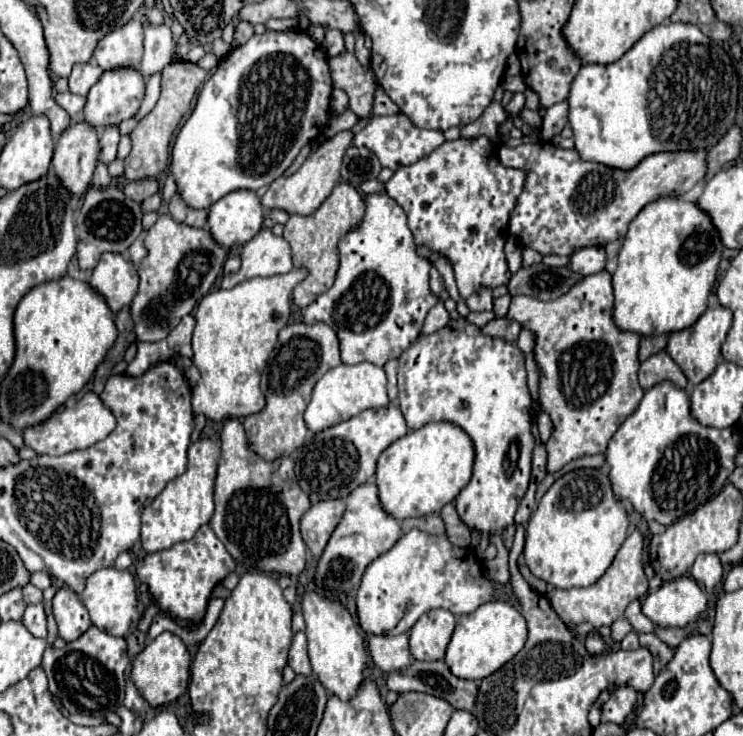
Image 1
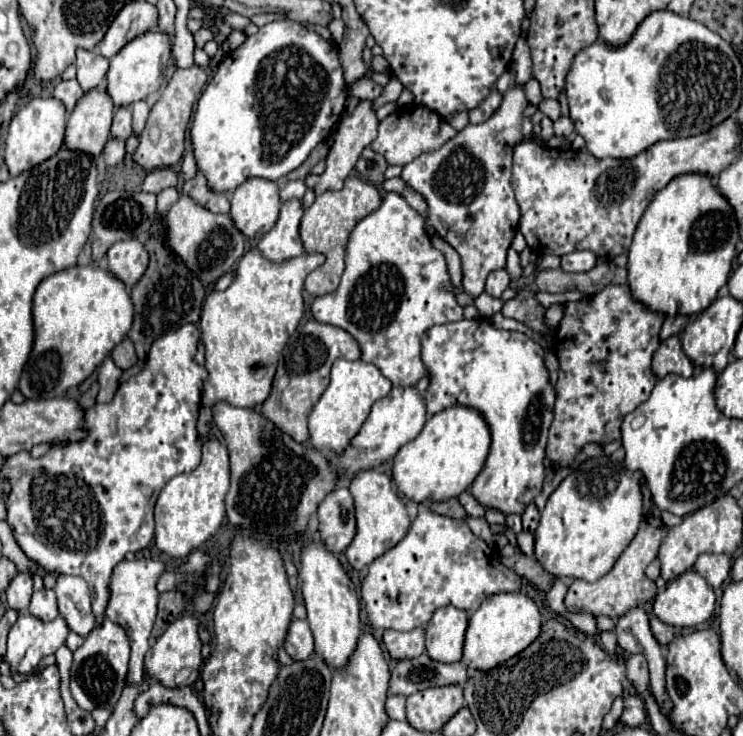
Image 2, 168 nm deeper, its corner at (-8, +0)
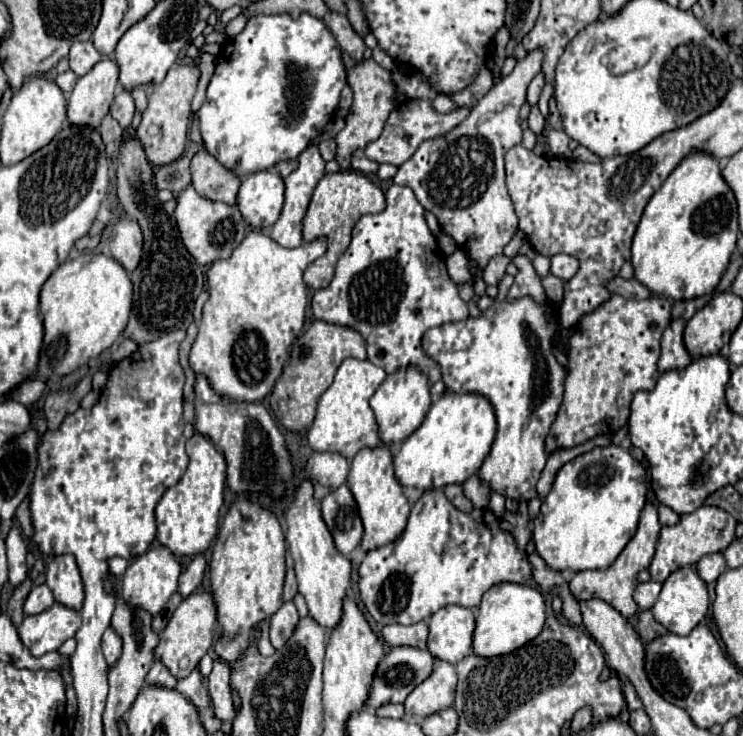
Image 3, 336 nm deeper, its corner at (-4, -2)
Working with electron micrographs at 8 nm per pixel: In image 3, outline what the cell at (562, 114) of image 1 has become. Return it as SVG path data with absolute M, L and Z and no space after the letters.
M554 129L546 131L546 141L548 141L550 153L554 157L564 157L564 159L570 159L572 157L572 151L568 147L570 139L568 139L568 135L564 131L554 131Z

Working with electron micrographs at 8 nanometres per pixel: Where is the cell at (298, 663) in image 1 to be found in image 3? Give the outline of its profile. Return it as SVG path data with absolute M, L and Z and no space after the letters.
M292 601L280 605L280 609L270 619L270 643L274 645L274 649L280 649L288 641L288 637L294 633L298 625L298 619L300 617Z

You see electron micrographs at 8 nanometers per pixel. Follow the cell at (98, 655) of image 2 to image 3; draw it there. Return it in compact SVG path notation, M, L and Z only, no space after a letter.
M106 629L106 633L102 635L102 651L104 651L104 657L108 661L108 665L112 667L116 663L116 659L120 657L120 651L122 651L122 641L120 637L112 631L112 629Z

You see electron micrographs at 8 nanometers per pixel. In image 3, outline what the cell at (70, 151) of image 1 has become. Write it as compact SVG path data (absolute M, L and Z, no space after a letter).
M114 59L98 61L90 73L82 75L68 99L68 121L90 123L98 127L108 113L118 87L118 63Z

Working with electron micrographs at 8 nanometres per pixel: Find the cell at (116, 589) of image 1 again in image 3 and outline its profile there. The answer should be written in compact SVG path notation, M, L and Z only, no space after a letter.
M156 547L156 549L150 549L148 553L136 557L126 573L124 573L124 579L122 579L122 597L132 603L132 605L140 605L144 607L150 615L156 615L158 611L164 609L164 605L168 603L168 599L172 597L172 593L176 591L178 587L178 577L182 573L182 563L172 555L170 549L166 547Z

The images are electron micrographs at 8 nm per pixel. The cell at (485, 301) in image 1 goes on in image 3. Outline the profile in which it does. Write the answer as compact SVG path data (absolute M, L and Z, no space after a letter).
M498 255L498 257L492 257L484 269L484 281L486 285L496 285L504 273L506 273L506 265L510 263L512 259L506 257L506 255Z

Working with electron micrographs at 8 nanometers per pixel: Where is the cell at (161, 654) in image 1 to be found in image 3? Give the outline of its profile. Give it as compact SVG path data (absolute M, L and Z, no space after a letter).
M206 589L194 591L178 605L170 623L166 625L164 633L160 635L160 643L154 651L156 657L172 671L174 677L178 677L178 679L186 677L210 649L212 639L214 639L214 633L212 633L214 625L216 625L216 605L214 605L212 593Z

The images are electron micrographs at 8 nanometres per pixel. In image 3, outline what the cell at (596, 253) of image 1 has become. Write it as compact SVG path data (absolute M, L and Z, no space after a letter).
M554 255L552 257L552 265L550 265L550 273L568 281L570 277L574 277L574 273L578 271L580 263L576 257L570 257L570 255Z

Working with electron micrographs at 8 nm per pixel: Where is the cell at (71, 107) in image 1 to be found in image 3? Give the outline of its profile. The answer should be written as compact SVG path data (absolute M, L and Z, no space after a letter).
M66 71L66 73L60 73L60 75L56 77L56 83L58 83L58 87L64 91L66 97L72 93L76 81L78 81L78 75L76 75L74 71Z

